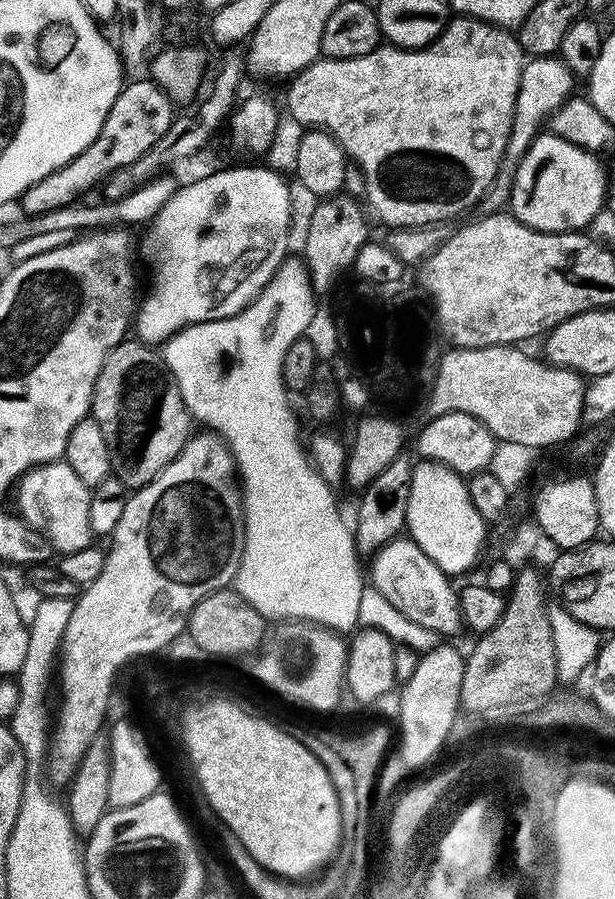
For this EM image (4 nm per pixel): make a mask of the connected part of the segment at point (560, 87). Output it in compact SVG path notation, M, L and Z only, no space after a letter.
M559 55L538 56L525 63L522 78L518 82L518 98L514 106L510 138L507 139L504 158L500 163L500 169L494 178L492 188L480 199L478 205L480 216L492 216L495 212L505 211L509 207L514 178L520 163L526 158L526 152L530 150L536 136L541 135L543 128L540 127L543 124L545 127L551 121L554 110L558 110L558 106L562 106L573 96L575 88L572 87L576 83L578 83L577 77L563 63Z

